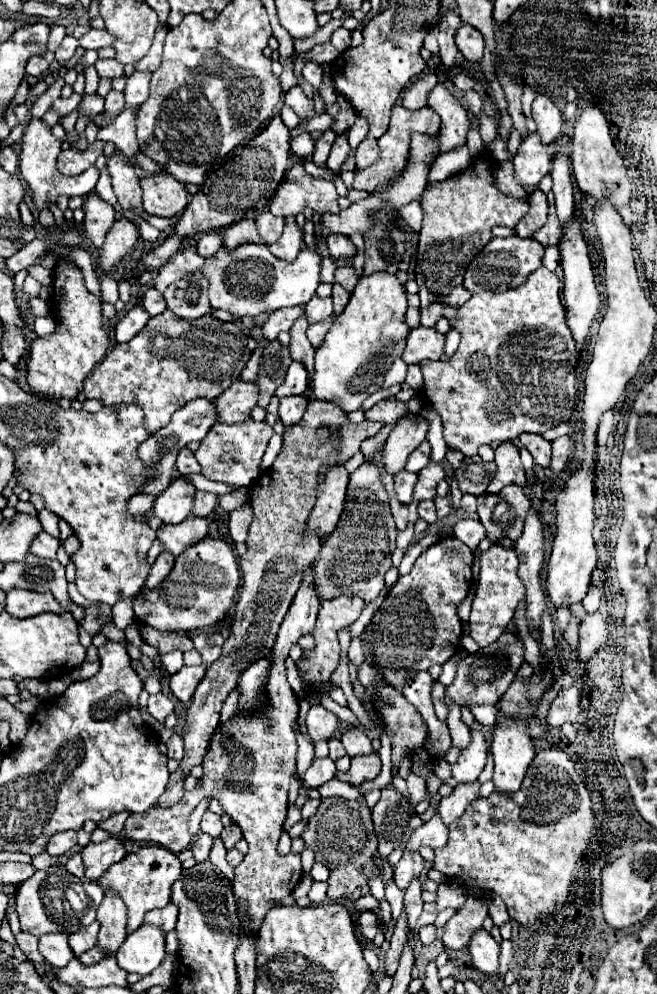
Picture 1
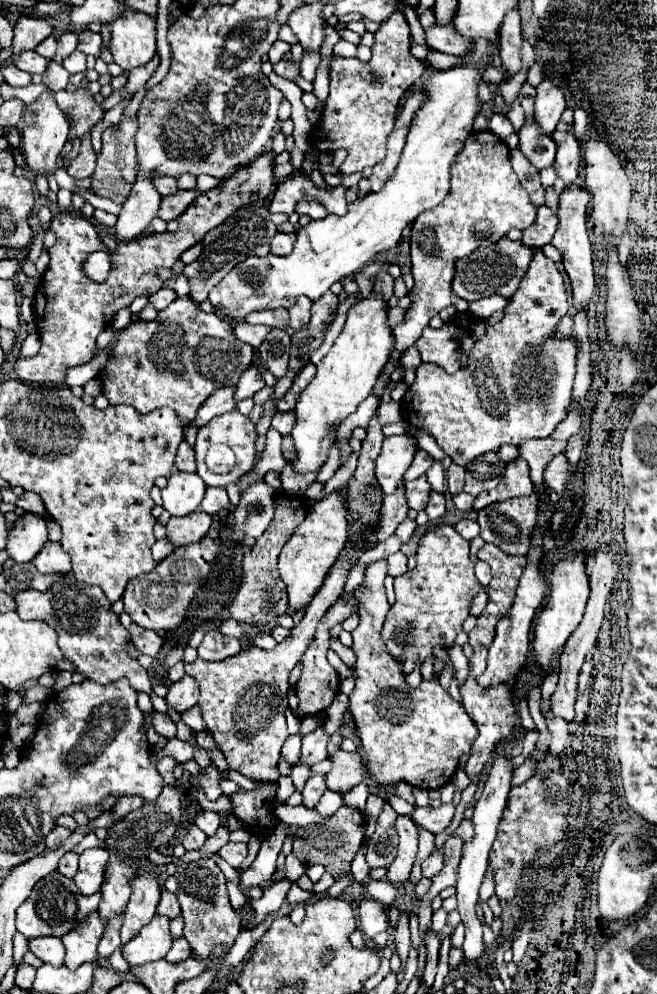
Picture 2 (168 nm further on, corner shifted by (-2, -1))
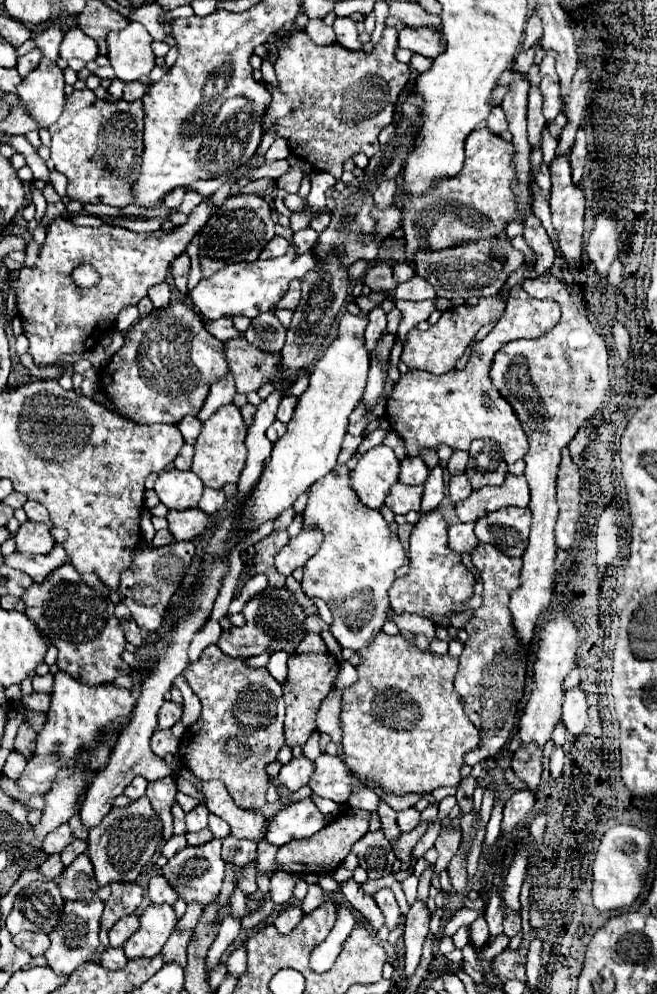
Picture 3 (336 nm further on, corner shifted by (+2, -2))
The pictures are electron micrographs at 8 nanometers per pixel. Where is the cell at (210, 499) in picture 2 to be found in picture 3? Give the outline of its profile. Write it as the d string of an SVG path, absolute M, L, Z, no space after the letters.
M209 488L203 490L203 498L199 502L199 508L205 514L215 514L223 506L225 506L225 494L223 494L223 490L209 490Z

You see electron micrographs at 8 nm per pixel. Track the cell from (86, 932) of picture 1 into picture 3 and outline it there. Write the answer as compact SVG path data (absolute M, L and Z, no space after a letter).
M93 898L95 904L83 904L83 902L73 902L65 906L61 914L61 922L57 924L57 930L49 934L51 938L51 948L45 952L47 964L57 972L57 974L71 974L81 962L93 960L93 956L99 950L99 918L103 914L103 902L99 898Z

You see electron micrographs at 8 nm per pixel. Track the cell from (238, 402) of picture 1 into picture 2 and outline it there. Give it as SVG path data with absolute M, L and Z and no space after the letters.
M253 363L249 369L245 369L245 373L239 379L239 385L237 385L237 391L235 391L235 401L253 397L259 389L263 389L263 385L265 385L263 375L261 375L259 367Z

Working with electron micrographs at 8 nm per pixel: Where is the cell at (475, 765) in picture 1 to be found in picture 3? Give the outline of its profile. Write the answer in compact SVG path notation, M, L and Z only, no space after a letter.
M477 544L471 550L471 562L481 570L485 592L483 606L477 608L473 620L465 624L469 640L465 642L463 654L459 658L459 670L455 676L455 690L463 700L465 712L481 732L479 746L465 756L467 766L475 766L495 756L509 740L509 734L515 726L517 702L523 696L525 662L529 656L529 648L521 646L513 634L513 622L507 608L511 590L519 586L519 572L523 560L509 558L501 554L495 546Z

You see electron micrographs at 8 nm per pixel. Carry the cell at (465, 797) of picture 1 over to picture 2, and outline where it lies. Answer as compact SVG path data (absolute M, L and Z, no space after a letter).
M441 805L441 807L417 807L413 809L413 813L409 815L413 819L413 823L417 823L421 829L431 831L433 835L441 833L445 827L449 827L451 819L455 813L455 805Z

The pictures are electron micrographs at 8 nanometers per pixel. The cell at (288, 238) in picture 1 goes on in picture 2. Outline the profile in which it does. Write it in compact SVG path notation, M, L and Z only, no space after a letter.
M277 233L271 241L271 253L273 255L289 255L295 243L295 233Z

